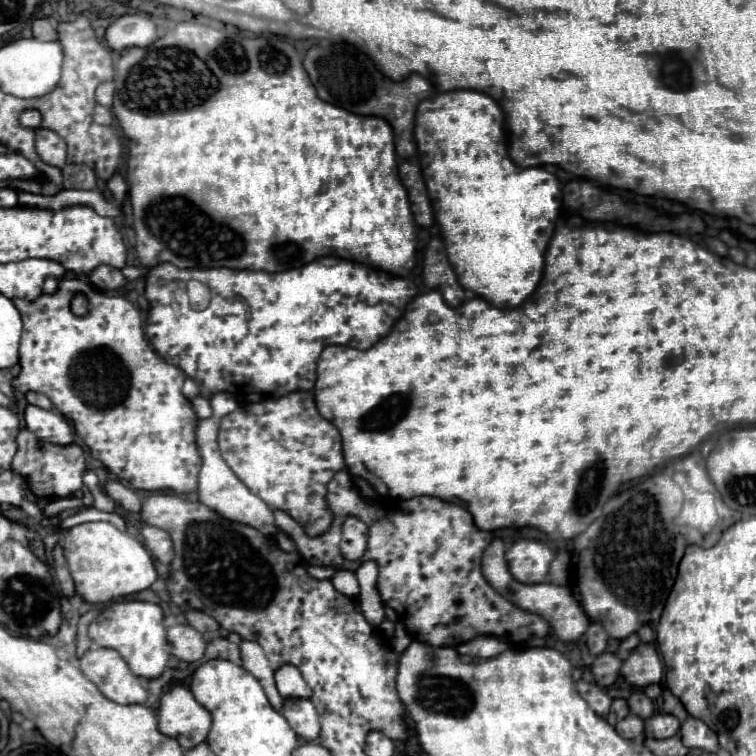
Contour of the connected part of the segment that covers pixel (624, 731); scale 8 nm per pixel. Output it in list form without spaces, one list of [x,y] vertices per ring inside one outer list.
[[[628,715],[622,721],[618,721],[614,725],[614,729],[620,733],[620,737],[634,739],[634,737],[638,737],[638,735],[644,733],[644,721],[640,717],[636,717],[636,715]]]

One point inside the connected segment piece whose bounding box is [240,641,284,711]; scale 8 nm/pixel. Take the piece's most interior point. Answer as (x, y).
(255, 661)

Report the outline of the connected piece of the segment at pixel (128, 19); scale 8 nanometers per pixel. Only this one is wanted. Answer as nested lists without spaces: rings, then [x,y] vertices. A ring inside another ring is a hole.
[[[122,15],[106,29],[106,43],[114,51],[122,51],[124,47],[148,47],[156,39],[156,23],[142,15]]]

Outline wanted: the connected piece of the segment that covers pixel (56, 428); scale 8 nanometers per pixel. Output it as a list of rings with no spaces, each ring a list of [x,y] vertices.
[[[26,405],[24,421],[26,421],[26,429],[40,439],[60,445],[66,445],[74,439],[70,425],[58,411],[46,411],[36,405]]]

